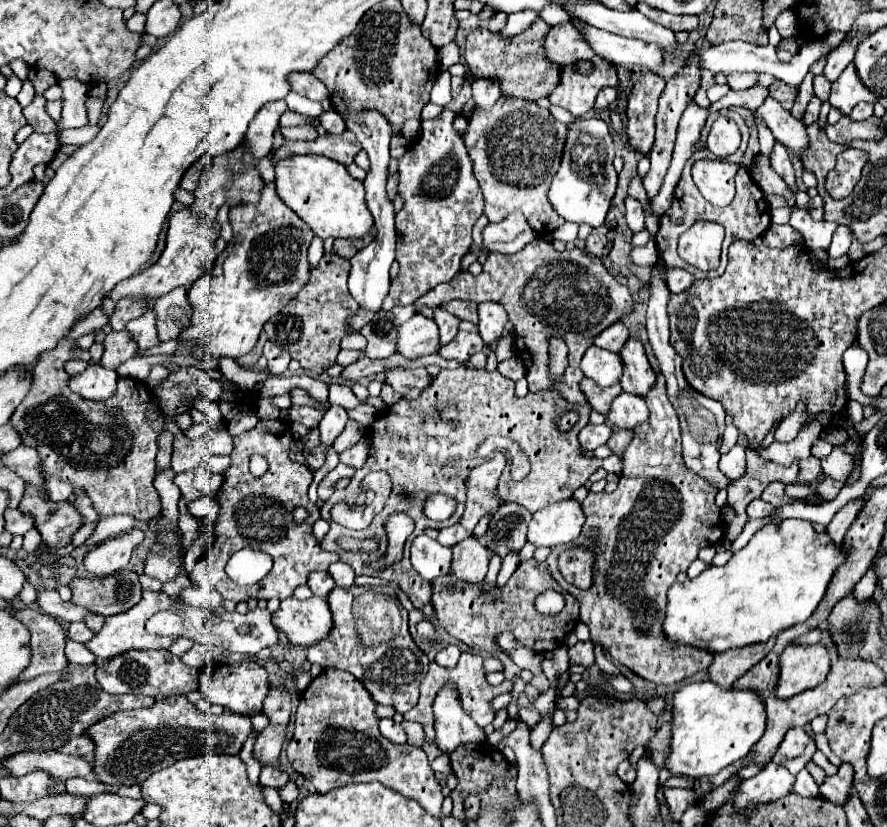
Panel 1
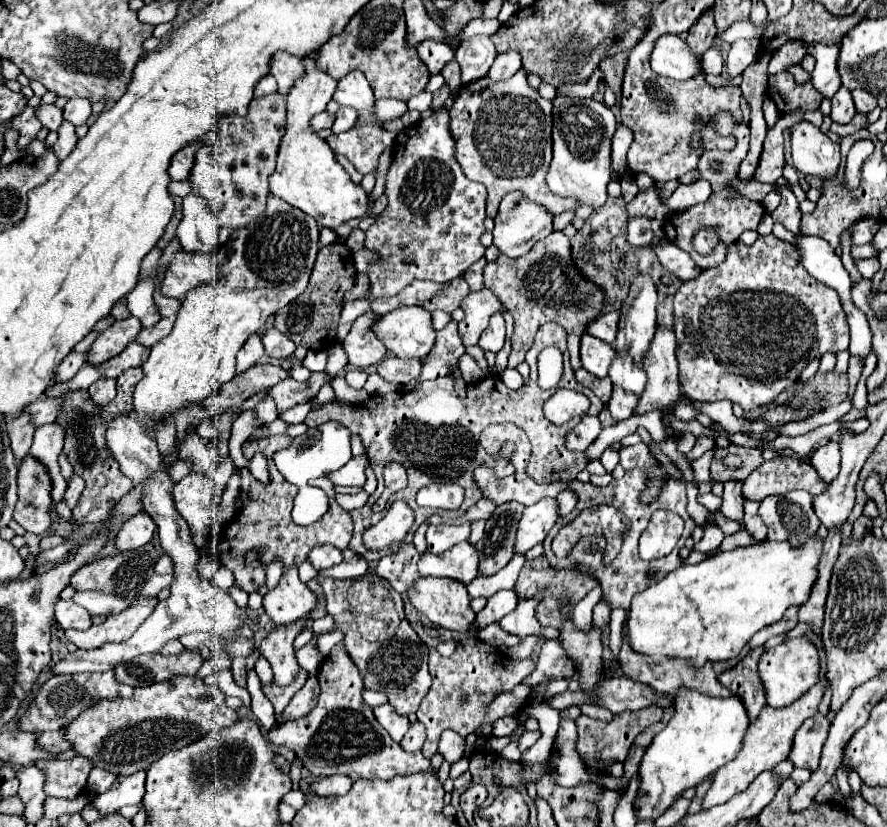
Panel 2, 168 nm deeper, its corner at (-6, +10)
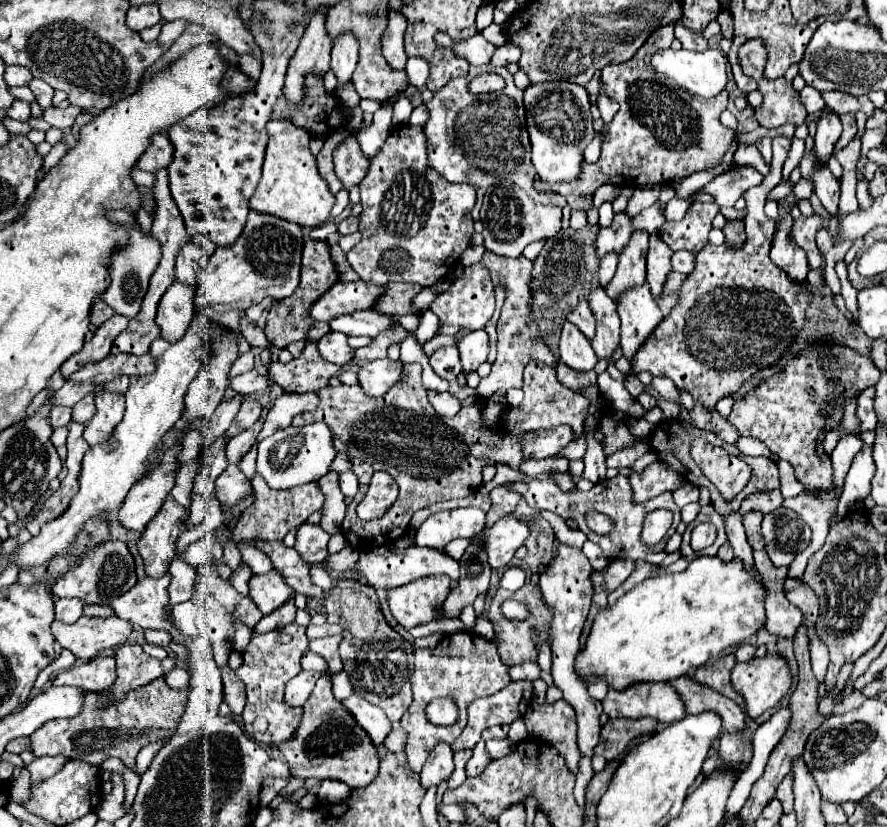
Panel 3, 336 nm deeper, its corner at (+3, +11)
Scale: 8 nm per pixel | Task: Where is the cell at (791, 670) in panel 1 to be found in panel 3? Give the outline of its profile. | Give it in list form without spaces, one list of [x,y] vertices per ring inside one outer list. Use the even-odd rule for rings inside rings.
[[[764,656],[764,658],[752,658],[748,662],[736,664],[732,668],[732,686],[734,690],[744,698],[744,710],[748,718],[758,718],[766,710],[774,708],[790,690],[790,670],[788,664],[778,656]]]

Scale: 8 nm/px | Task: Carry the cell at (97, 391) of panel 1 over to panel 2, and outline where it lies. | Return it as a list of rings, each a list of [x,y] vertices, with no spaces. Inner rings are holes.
[[[97,379],[97,383],[89,387],[89,395],[95,403],[107,405],[117,395],[117,379]]]

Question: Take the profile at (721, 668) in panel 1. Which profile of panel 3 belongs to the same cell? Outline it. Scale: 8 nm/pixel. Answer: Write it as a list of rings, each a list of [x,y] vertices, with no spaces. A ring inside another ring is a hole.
[[[764,550],[754,552],[754,560],[756,560],[756,568],[760,570],[760,574],[764,574],[764,580],[768,582],[768,600],[764,604],[766,606],[766,630],[776,636],[794,638],[804,616],[784,596],[782,586],[786,580],[790,580],[787,577],[788,568],[772,566]]]

